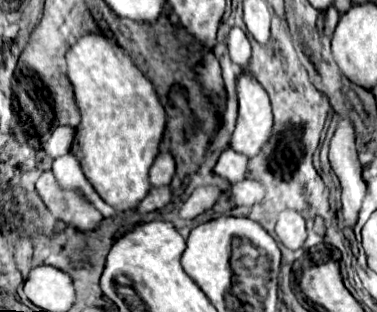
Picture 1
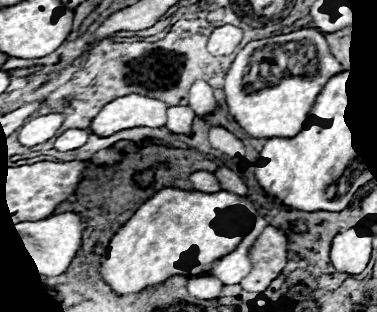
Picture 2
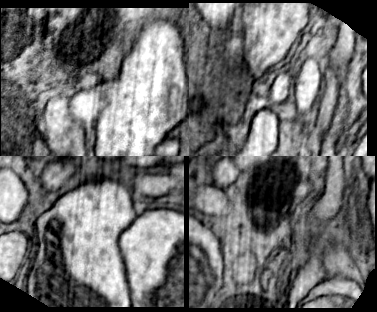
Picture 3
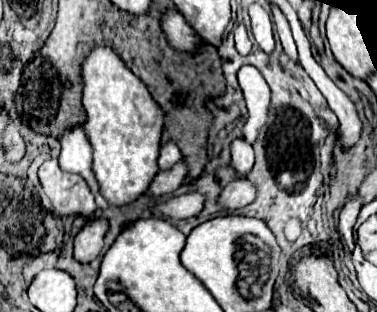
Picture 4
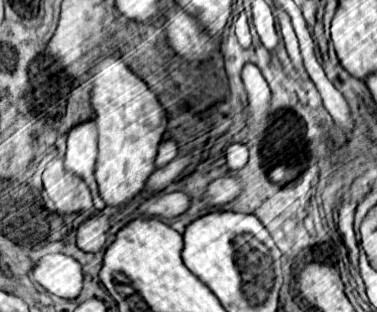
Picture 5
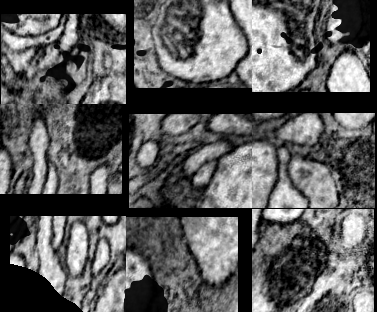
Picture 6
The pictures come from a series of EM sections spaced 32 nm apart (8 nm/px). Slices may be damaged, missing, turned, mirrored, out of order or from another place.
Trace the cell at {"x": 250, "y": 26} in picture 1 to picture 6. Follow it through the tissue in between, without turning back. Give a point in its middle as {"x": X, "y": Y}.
{"x": 76, "y": 253}

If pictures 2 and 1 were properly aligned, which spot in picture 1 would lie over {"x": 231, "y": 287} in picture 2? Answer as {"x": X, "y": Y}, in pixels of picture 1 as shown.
{"x": 51, "y": 161}

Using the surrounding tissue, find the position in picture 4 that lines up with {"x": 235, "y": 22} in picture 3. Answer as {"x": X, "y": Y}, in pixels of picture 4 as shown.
{"x": 164, "y": 5}

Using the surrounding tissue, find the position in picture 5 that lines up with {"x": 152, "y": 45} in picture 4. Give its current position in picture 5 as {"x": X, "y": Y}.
{"x": 160, "y": 53}

